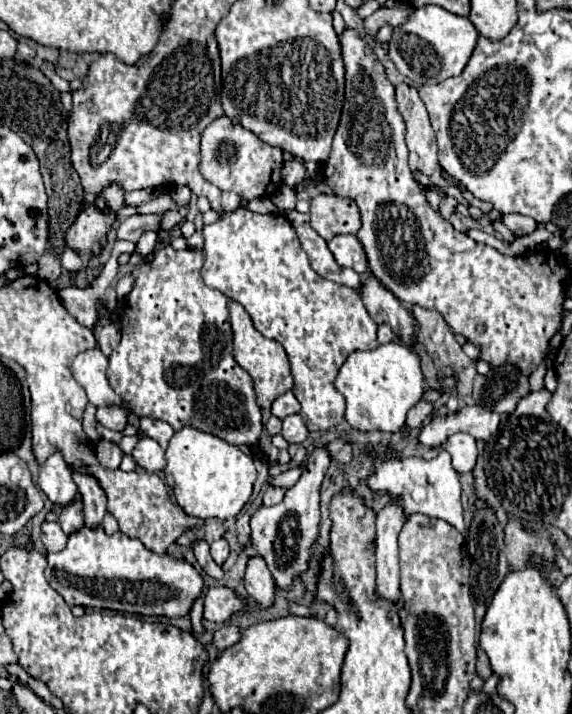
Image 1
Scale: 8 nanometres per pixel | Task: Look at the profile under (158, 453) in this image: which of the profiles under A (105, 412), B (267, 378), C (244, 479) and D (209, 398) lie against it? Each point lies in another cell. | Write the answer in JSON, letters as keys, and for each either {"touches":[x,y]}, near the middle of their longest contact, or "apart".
{"A":"apart","B":"apart","C":{"touches":[165,459]},"D":"apart"}

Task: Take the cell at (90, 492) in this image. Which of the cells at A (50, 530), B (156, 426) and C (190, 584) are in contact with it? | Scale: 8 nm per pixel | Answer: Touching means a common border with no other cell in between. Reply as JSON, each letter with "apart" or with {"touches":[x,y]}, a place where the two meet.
{"A":"apart","B":"apart","C":{"touches":[92,528]}}

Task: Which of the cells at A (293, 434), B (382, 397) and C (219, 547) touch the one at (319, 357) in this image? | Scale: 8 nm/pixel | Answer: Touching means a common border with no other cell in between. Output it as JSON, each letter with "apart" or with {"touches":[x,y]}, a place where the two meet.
{"A":{"touches":[304,424]},"B":{"touches":[338,372]},"C":"apart"}

